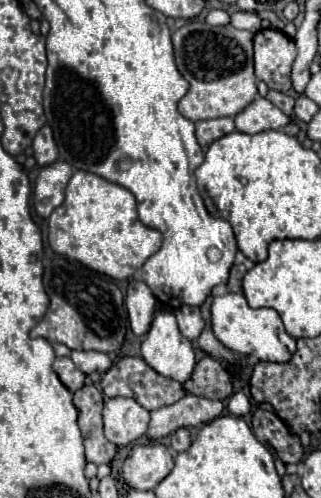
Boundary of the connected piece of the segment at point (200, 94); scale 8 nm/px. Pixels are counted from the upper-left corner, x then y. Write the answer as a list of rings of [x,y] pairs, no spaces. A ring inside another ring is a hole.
[[[192,20],[172,34],[176,66],[190,82],[188,94],[178,104],[182,116],[192,122],[236,116],[256,98],[252,38],[254,34],[248,30],[238,30],[230,24],[210,26],[204,20]]]

